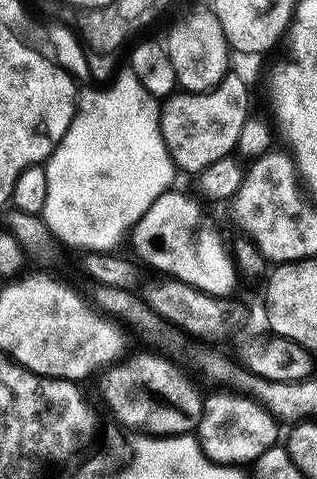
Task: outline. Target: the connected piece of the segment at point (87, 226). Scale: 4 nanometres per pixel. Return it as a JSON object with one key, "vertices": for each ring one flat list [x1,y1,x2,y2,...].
{"vertices":[[121,69,112,85,90,90,88,102,77,100,74,119,46,162,46,207,42,216,46,227,61,246,73,245,79,251,93,253,115,250,115,245,123,235,125,238,150,203,173,188,174,166,160,134,157,98,142,87,132,69]]}

